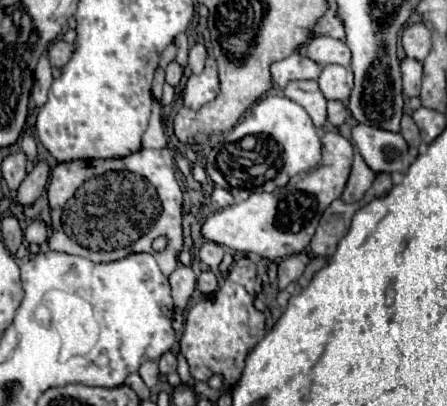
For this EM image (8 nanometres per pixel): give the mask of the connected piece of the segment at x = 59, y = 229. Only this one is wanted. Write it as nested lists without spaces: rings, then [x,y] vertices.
[[[168,148],[138,150],[130,156],[116,160],[72,160],[56,164],[50,170],[48,202],[52,216],[52,234],[48,238],[50,250],[76,254],[90,258],[92,262],[114,262],[136,252],[152,252],[152,240],[156,236],[168,236],[170,244],[164,252],[156,254],[158,266],[164,276],[170,276],[178,266],[178,254],[182,250],[182,188],[174,176],[176,162]]]

